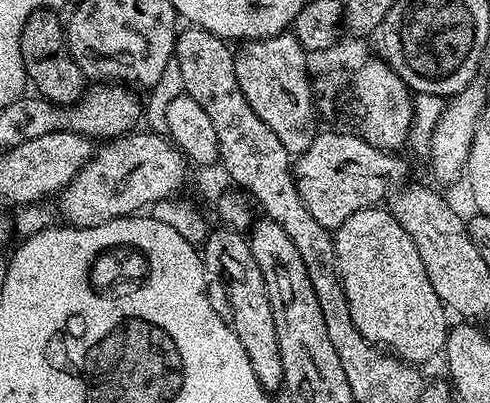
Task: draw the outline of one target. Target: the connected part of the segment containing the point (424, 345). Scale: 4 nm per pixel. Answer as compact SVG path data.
M380 205L358 209L358 213L346 217L346 221L335 228L334 238L340 284L344 286L346 301L350 305L350 317L358 333L362 333L366 341L387 349L396 358L413 365L424 365L427 359L439 356L450 330L450 315L438 293L434 293L430 277L426 277L426 265L422 265L422 257L418 257L418 249L412 244L410 233L398 225L391 210Z

